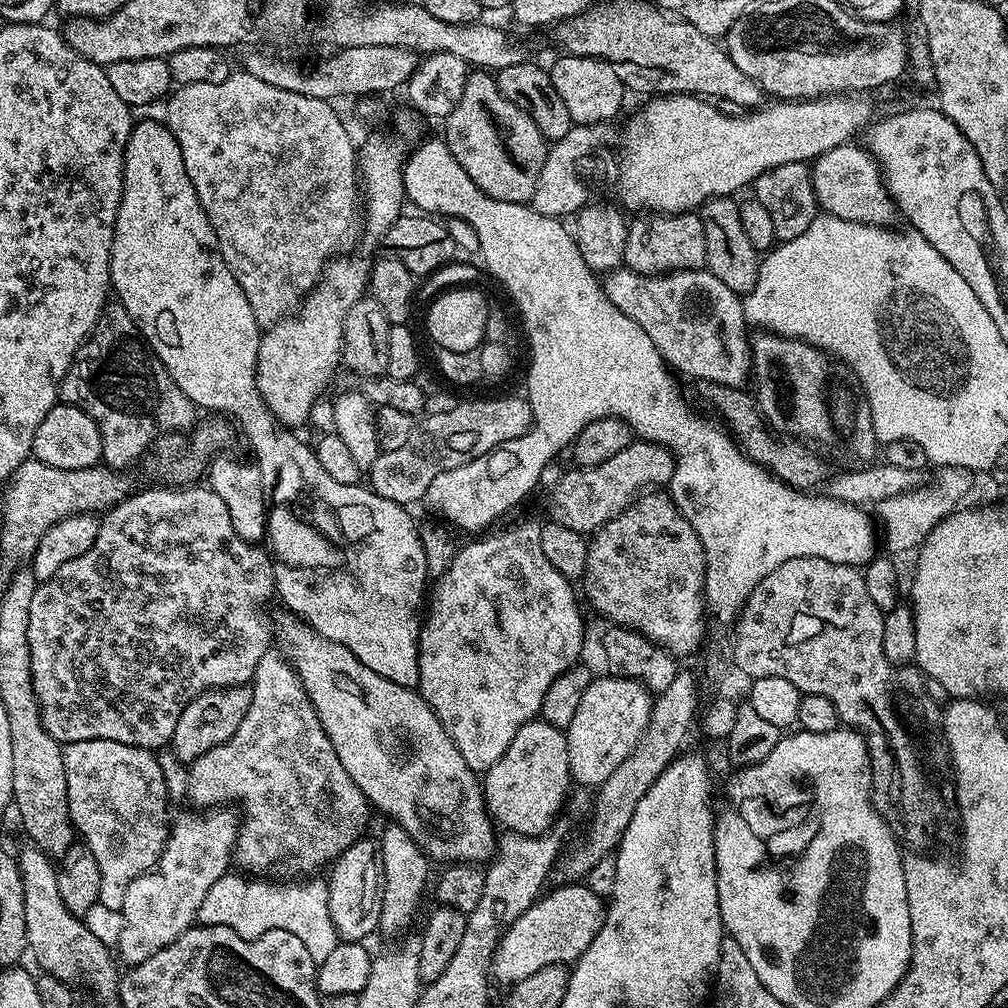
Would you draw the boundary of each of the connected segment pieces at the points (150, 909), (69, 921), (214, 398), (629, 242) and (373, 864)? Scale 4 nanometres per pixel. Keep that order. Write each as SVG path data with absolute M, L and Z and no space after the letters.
M228 806L191 811L171 821L168 841L156 867L136 878L126 890L122 923L118 928L119 959L124 959L125 965L141 964L154 958L154 954L193 927L206 890L210 890L218 878L229 875L241 817Z
M35 846L27 847L18 852L18 863L20 873L24 879L26 938L28 939L30 956L36 959L36 964L40 967L39 971L41 973L64 980L67 984L73 986L80 983L82 987L89 988L102 1003L115 1005L120 990L121 973L119 971L116 972L117 961L114 956L114 961L112 961L112 956L108 953L111 952L109 945L98 942L98 938L94 938L94 934L90 934L87 923L83 919L70 914L70 910L66 910L66 902L62 902L62 893L58 890L57 865L39 848Z
M144 120L133 123L132 133L124 147L124 185L122 186L122 198L118 206L118 218L116 219L116 233L112 239L112 261L110 262L110 274L112 275L111 291L115 299L124 307L126 314L136 323L136 331L150 345L152 352L162 362L164 369L174 378L178 390L190 398L197 409L208 412L221 412L224 416L233 416L240 423L240 432L248 439L250 447L256 451L254 463L262 474L262 486L268 502L268 530L266 544L275 560L276 570L276 596L285 604L287 611L293 616L299 616L301 620L310 625L318 634L330 638L330 642L338 642L362 662L362 666L370 666L374 674L382 674L390 682L394 682L403 688L415 689L420 683L420 629L422 627L422 613L426 608L426 589L429 587L428 576L430 569L428 559L424 553L424 547L420 541L420 529L417 521L412 521L412 516L407 507L402 504L390 502L390 498L382 498L371 487L359 484L343 484L326 474L322 462L318 462L315 451L305 441L296 437L297 433L281 424L276 415L266 406L264 399L256 385L256 363L258 362L258 346L262 329L260 323L254 318L254 310L250 310L250 302L246 302L246 294L242 294L242 286L238 286L238 278L230 274L230 266L220 253L220 247L216 241L214 230L198 202L198 194L190 182L190 174L186 174L186 162L182 162L182 150L178 150L178 142L174 134L168 129L167 123L156 120Z
M695 211L671 214L640 214L629 223L626 234L624 264L638 274L654 276L666 272L681 272L706 265L706 234Z
M361 838L351 844L344 853L333 860L326 876L330 918L336 927L336 935L344 942L364 942L367 936L380 926L380 846L375 839Z

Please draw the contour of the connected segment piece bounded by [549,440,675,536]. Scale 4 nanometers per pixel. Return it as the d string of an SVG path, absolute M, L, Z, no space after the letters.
M634 440L621 453L594 467L576 466L574 470L561 473L560 479L552 486L554 496L550 502L549 517L553 523L569 527L576 533L591 535L627 509L641 490L667 485L672 479L674 464L674 455L664 445Z

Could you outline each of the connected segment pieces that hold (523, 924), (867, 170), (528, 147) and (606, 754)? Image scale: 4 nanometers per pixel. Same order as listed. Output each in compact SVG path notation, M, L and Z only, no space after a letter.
M564 882L559 886L561 888L552 893L541 895L514 926L506 930L492 959L493 981L501 980L504 986L511 986L522 978L530 978L530 974L538 974L542 966L571 965L579 960L590 942L594 942L604 925L605 901L584 882Z
M856 142L834 146L834 150L826 150L826 154L811 161L810 167L816 203L821 213L879 228L891 225L892 219L897 219L898 209L884 185L884 173L867 147L860 145L859 148Z
M488 70L469 71L466 78L466 90L462 90L462 98L454 110L443 121L444 133L442 139L448 145L450 154L458 158L458 166L466 170L466 174L490 198L498 202L514 202L515 204L528 204L536 193L536 184L542 174L542 166L548 157L549 141L544 139L542 130L510 98L498 90L495 75Z
M604 674L588 685L582 702L578 702L578 714L566 729L570 750L570 770L573 781L579 784L599 786L626 762L626 758L638 746L642 734L652 720L653 693L648 685L625 676Z

